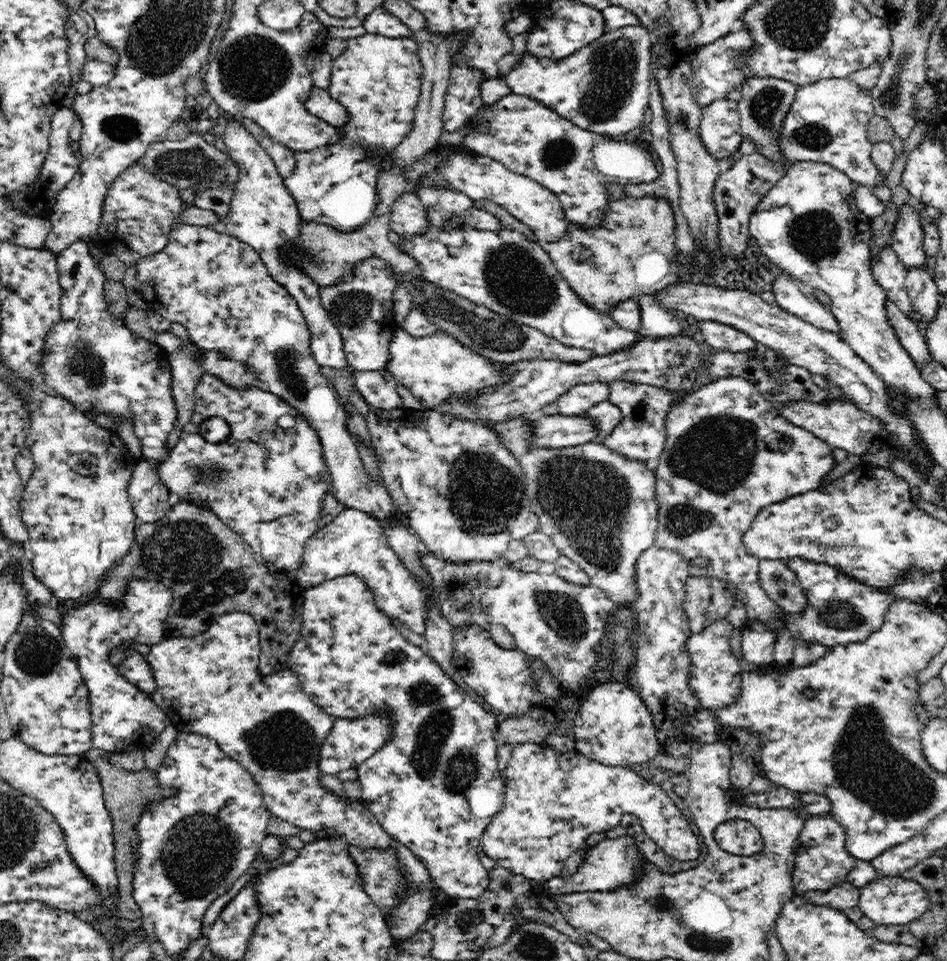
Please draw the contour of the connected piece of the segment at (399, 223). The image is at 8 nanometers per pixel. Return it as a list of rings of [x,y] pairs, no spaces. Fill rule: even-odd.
[[[411,191],[401,192],[393,200],[389,220],[390,229],[400,236],[419,234],[425,230],[428,222],[420,200]]]

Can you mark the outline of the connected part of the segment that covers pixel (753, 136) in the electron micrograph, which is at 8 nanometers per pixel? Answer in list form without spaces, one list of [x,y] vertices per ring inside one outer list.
[[[776,78],[750,80],[742,88],[742,97],[738,101],[741,114],[741,133],[744,140],[752,143],[753,151],[758,153],[773,168],[791,169],[798,160],[788,158],[783,150],[783,132],[788,113],[791,111],[799,87],[791,82]]]

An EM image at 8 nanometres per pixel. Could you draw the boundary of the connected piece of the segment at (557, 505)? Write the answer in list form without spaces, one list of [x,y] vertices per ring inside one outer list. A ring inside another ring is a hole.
[[[506,414],[504,418],[480,422],[488,424],[500,444],[520,463],[528,500],[538,517],[538,530],[554,541],[562,555],[577,562],[589,574],[591,584],[604,590],[618,606],[630,606],[638,601],[637,566],[643,552],[655,546],[658,530],[653,471],[645,463],[626,461],[602,442],[563,448],[540,446],[535,442],[538,427],[532,415]]]

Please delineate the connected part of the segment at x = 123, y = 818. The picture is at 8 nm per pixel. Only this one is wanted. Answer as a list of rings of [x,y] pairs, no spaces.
[[[91,749],[86,753],[90,762],[98,766],[100,776],[103,778],[103,789],[106,807],[114,819],[115,826],[115,853],[119,873],[119,916],[128,920],[136,920],[143,916],[142,909],[133,897],[135,889],[135,872],[138,869],[140,850],[142,850],[143,837],[139,830],[139,822],[144,814],[150,814],[154,806],[160,806],[162,801],[173,797],[177,790],[162,788],[158,780],[152,777],[144,768],[140,772],[128,772],[104,761],[104,751]]]

